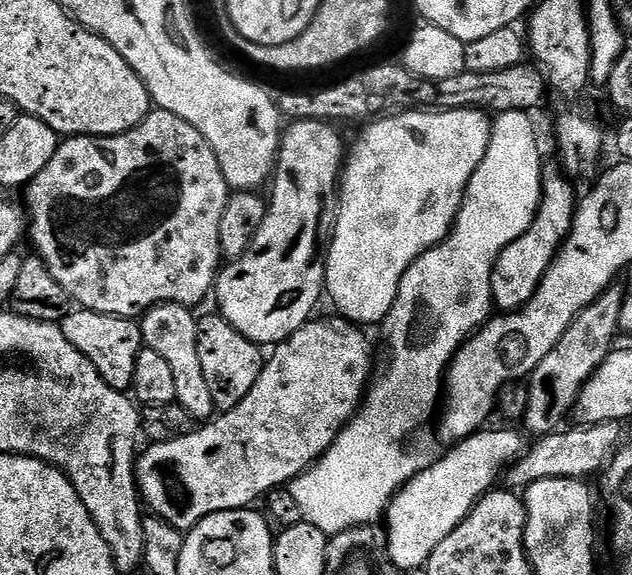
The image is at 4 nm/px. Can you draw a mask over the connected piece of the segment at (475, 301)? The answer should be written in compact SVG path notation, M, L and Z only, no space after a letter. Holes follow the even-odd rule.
M504 112L493 121L484 162L480 162L476 174L472 174L468 182L466 198L454 219L454 228L441 244L408 266L400 282L396 302L381 325L380 331L386 335L386 344L390 347L390 361L387 362L382 377L379 380L377 377L369 385L368 395L363 399L354 419L342 429L336 442L332 442L318 463L307 468L288 485L292 498L296 498L300 506L303 521L324 530L329 537L361 524L379 523L385 517L394 495L424 467L421 454L413 452L406 445L406 435L416 431L422 420L433 414L434 407L436 412L444 394L446 369L454 361L458 349L491 319L490 275L494 263L509 243L520 238L532 226L540 206L544 159L542 160L542 152L538 149L538 136L534 133L534 124L530 118L525 112ZM418 316L422 316L423 322L430 327L430 337L427 340L414 340L410 333L410 327L417 322Z

